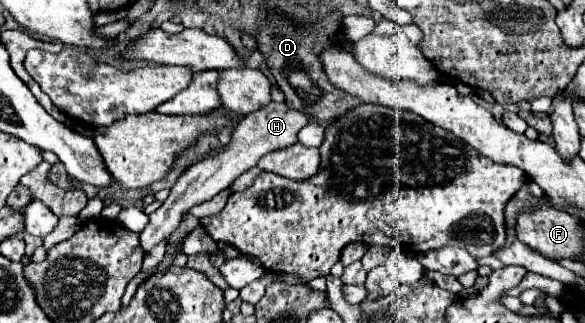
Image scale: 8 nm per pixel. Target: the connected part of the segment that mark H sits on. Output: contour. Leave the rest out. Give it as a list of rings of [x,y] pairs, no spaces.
[[[270,102],[262,110],[256,110],[254,114],[244,116],[236,124],[236,130],[234,130],[230,142],[224,146],[224,150],[220,154],[210,156],[210,158],[194,164],[192,168],[188,168],[180,176],[176,186],[172,188],[172,192],[170,192],[168,200],[162,204],[162,208],[156,210],[154,214],[150,214],[150,222],[146,226],[146,230],[140,234],[142,250],[150,252],[158,242],[168,238],[178,228],[178,224],[180,224],[182,216],[188,212],[188,208],[192,208],[200,202],[206,202],[206,200],[214,198],[218,192],[230,188],[230,184],[242,172],[254,168],[262,156],[266,156],[268,152],[282,150],[282,148],[288,148],[288,146],[296,144],[298,142],[298,132],[310,120],[312,120],[310,114],[304,114],[300,110],[294,110],[294,108],[288,108],[286,104],[276,104],[276,102]]]

